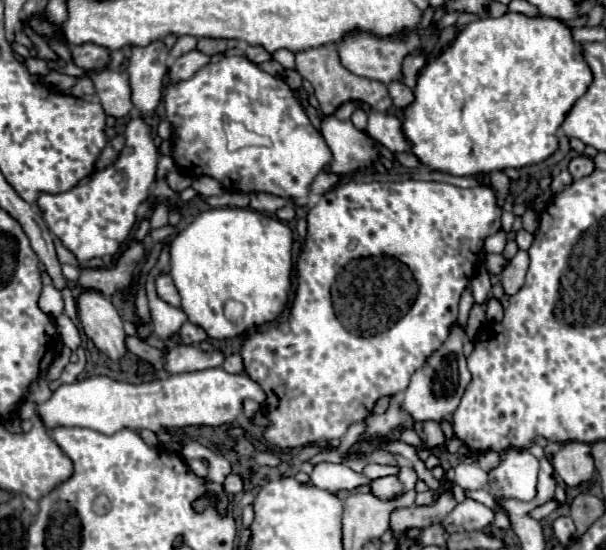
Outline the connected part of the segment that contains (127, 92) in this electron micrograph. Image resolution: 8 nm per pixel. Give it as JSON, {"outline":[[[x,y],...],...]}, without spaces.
{"outline":[[[101,70],[91,74],[91,80],[105,114],[121,118],[131,112],[131,87],[126,71]]]}

